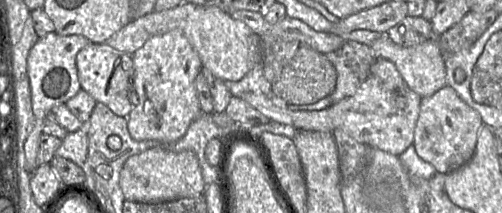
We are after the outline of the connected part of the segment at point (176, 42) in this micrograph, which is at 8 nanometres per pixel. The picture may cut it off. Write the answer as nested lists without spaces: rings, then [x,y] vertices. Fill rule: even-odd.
[[[172,30],[150,37],[131,56],[138,103],[127,116],[129,134],[136,140],[157,140],[160,143],[178,141],[185,135],[190,124],[203,114],[194,86],[194,80],[202,67],[199,55],[180,31]]]

